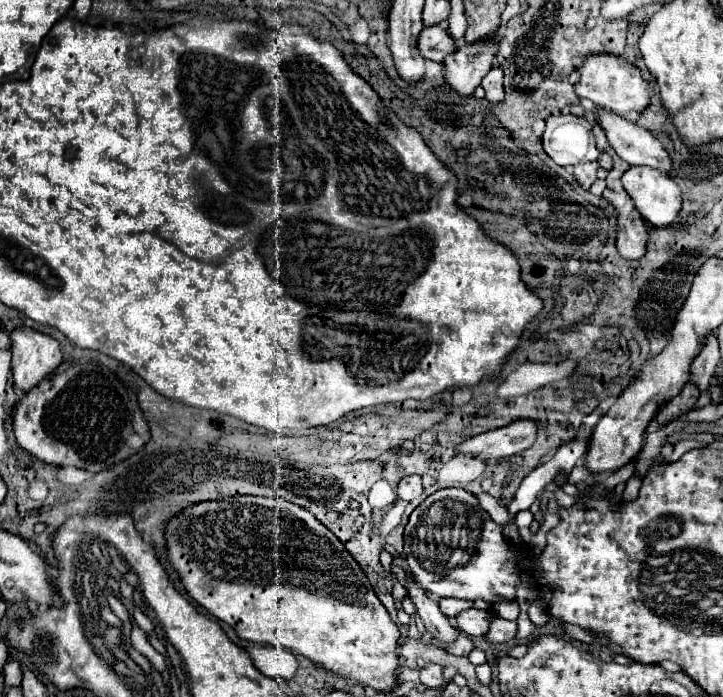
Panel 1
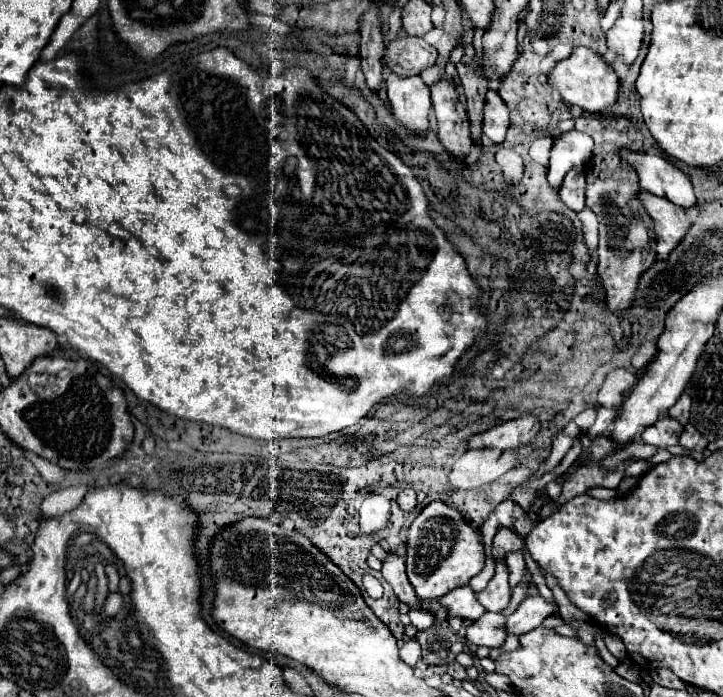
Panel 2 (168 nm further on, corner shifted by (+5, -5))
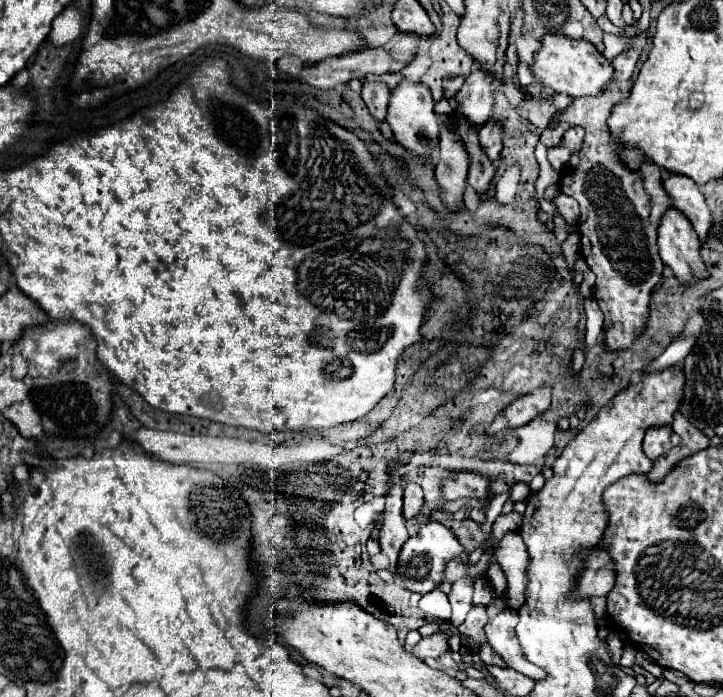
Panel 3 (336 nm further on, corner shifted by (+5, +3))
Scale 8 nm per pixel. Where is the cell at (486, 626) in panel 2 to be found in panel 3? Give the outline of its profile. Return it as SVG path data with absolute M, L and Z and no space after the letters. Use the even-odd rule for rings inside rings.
M505 609L505 615L501 615L501 619L489 621L485 625L485 635L487 635L487 641L491 643L491 647L505 659L505 663L511 669L515 669L535 681L545 677L545 671L531 665L521 653L519 641L515 637L515 611ZM507 615L509 615L509 619L507 619Z

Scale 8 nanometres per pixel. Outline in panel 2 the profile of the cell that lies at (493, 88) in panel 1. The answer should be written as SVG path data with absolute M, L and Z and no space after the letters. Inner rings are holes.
M489 91L483 109L483 133L493 141L493 145L501 145L505 141L507 129L509 129L509 109L501 101L497 91Z

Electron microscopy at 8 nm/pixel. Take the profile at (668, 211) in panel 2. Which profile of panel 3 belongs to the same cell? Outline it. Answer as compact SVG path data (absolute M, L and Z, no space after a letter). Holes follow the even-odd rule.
M675 207L665 211L661 225L657 229L659 255L667 267L675 273L677 279L691 285L701 277L707 277L705 263L701 261L699 247L701 241L691 225L691 221Z

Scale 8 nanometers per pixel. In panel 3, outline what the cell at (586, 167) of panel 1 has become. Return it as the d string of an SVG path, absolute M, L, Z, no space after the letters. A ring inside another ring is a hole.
M559 193L559 195L555 197L555 203L557 203L559 213L561 213L571 225L577 225L575 221L579 221L579 215L581 215L577 201L573 201L573 197L567 197L565 193Z

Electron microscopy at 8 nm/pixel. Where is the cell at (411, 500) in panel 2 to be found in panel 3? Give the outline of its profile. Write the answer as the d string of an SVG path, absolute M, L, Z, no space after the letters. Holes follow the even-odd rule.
M407 483L403 491L403 515L407 519L415 517L419 513L419 507L423 505L423 491L417 483Z

